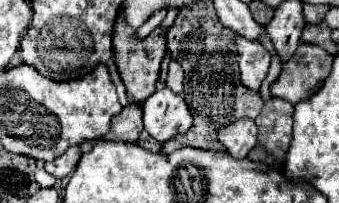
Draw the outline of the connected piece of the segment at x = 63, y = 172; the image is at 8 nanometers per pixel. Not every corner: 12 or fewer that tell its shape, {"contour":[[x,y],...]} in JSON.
{"contour":[[80,147],[46,163],[46,173],[64,179],[80,159]]}

